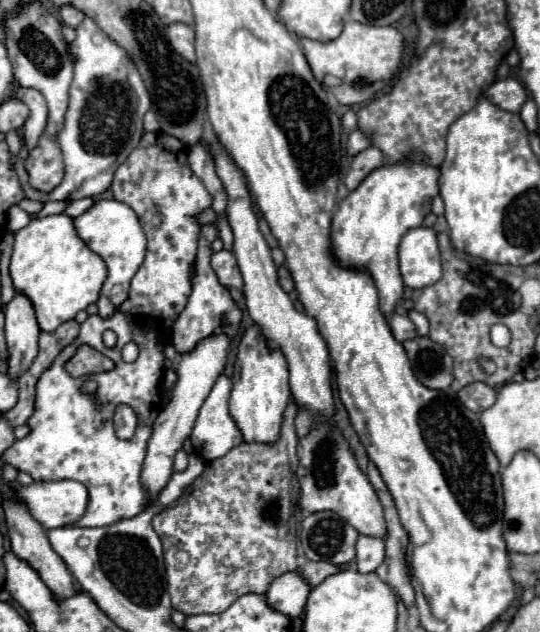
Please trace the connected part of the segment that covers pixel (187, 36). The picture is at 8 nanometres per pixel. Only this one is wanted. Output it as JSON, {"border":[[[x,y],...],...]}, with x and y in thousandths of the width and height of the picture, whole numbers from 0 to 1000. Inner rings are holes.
{"border":[[[317,38],[309,41],[309,60],[343,95],[361,98],[361,47],[346,38]]]}

